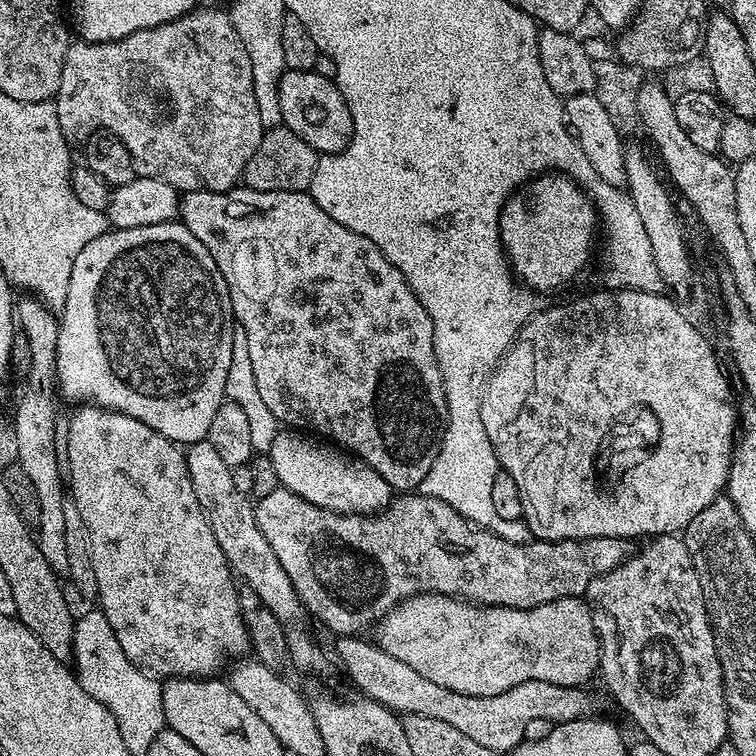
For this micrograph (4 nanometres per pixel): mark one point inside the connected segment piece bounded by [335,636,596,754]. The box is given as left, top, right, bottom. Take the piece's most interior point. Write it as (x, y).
(498, 722)

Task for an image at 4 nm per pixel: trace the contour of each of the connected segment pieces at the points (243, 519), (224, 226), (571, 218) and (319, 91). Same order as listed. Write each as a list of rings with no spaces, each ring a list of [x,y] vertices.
[[[209,440],[187,445],[184,461],[188,467],[190,486],[194,486],[194,498],[198,498],[198,506],[202,506],[210,522],[210,530],[214,530],[214,538],[218,538],[218,546],[222,546],[226,562],[241,581],[244,579],[246,587],[254,590],[254,594],[258,594],[258,598],[270,606],[270,614],[274,614],[274,618],[278,618],[278,622],[284,626],[284,631],[288,634],[291,663],[296,663],[308,672],[322,671],[324,656],[320,653],[319,646],[296,625],[306,620],[304,603],[294,590],[294,582],[290,582],[286,570],[282,570],[282,562],[278,562],[274,550],[270,550],[270,542],[266,542],[262,530],[258,530],[253,501],[247,495],[239,493],[234,486],[233,469],[222,462],[218,450],[214,450]]]
[[[237,186],[228,192],[190,192],[180,201],[179,219],[210,250],[210,258],[222,270],[222,278],[228,287],[228,296],[232,300],[232,314],[237,325],[246,330],[246,343],[250,346],[250,363],[254,366],[254,382],[258,382],[262,402],[270,409],[270,414],[281,425],[292,430],[307,430],[320,438],[327,438],[331,443],[360,457],[382,474],[393,490],[419,489],[422,478],[430,474],[430,466],[434,466],[434,458],[438,458],[440,443],[444,437],[444,429],[448,423],[446,410],[446,390],[444,379],[438,370],[438,358],[434,354],[434,326],[430,322],[430,314],[426,314],[426,306],[418,302],[414,290],[402,278],[402,274],[370,242],[370,238],[362,238],[362,234],[354,234],[342,226],[342,222],[334,222],[318,202],[308,192],[263,192]]]
[[[540,174],[528,181],[523,188],[513,192],[512,197],[504,204],[504,209],[500,215],[500,245],[504,247],[504,254],[508,258],[508,263],[514,273],[515,279],[523,287],[532,289],[537,294],[549,294],[555,288],[564,288],[584,267],[588,264],[588,259],[592,256],[592,239],[598,236],[598,217],[596,206],[588,199],[588,193],[576,183],[575,180],[563,174]]]
[[[287,69],[282,74],[278,83],[279,109],[282,110],[282,125],[290,129],[302,142],[311,146],[317,154],[327,154],[330,152],[341,152],[350,142],[352,137],[352,119],[350,110],[338,90],[335,80],[327,80],[314,71]]]

